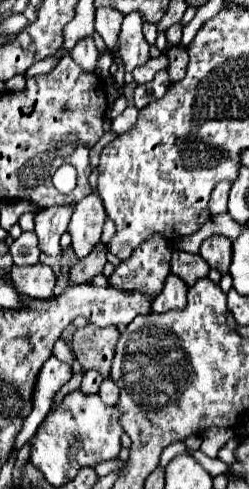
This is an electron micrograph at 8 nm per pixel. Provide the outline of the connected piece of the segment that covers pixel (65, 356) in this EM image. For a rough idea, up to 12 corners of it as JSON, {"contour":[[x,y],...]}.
{"contour":[[64,340],[54,344],[54,356],[72,364],[72,350]]}

